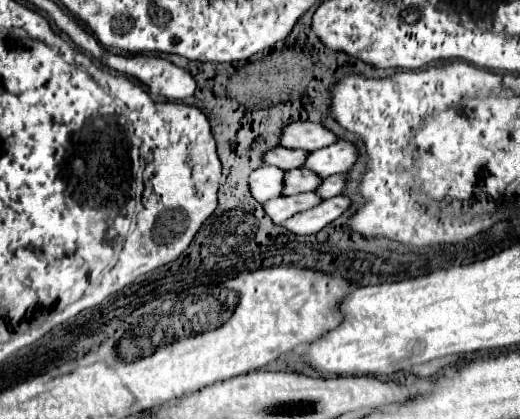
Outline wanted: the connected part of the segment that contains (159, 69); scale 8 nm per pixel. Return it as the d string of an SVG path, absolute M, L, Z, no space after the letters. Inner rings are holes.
M109 53L106 54L106 65L112 71L140 79L150 87L150 93L156 99L176 101L178 97L190 97L196 91L196 81L190 71L156 55Z

